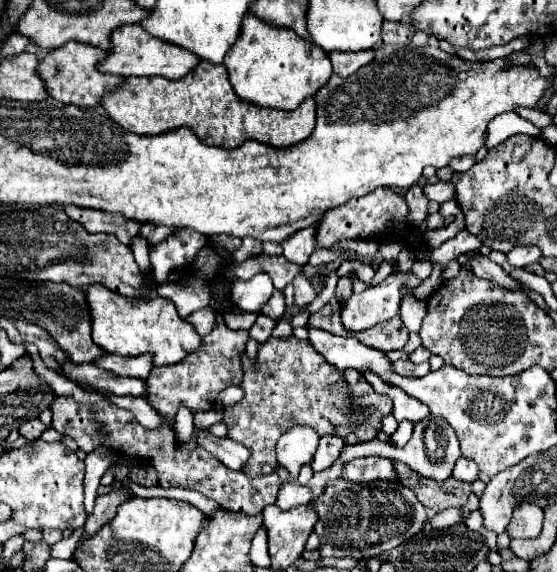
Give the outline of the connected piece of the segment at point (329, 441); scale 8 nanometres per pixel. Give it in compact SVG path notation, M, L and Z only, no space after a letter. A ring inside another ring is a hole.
M321 437L319 439L319 447L317 447L317 453L311 461L311 467L313 471L325 471L329 469L339 457L341 457L341 451L343 451L345 443L337 437Z

